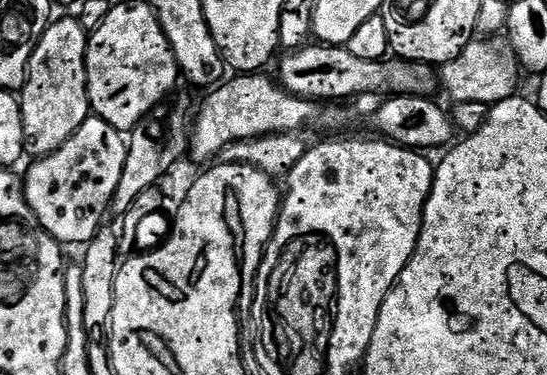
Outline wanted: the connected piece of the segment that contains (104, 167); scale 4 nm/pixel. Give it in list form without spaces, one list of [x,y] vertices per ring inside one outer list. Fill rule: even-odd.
[[[90,117],[83,121],[81,128],[62,147],[55,149],[55,153],[40,156],[33,161],[29,172],[23,175],[25,200],[27,205],[31,205],[35,217],[43,225],[43,229],[47,229],[47,233],[51,233],[51,237],[55,237],[57,242],[62,245],[68,245],[68,243],[88,245],[92,242],[110,214],[128,153],[129,144],[122,132],[107,125],[107,121]]]

